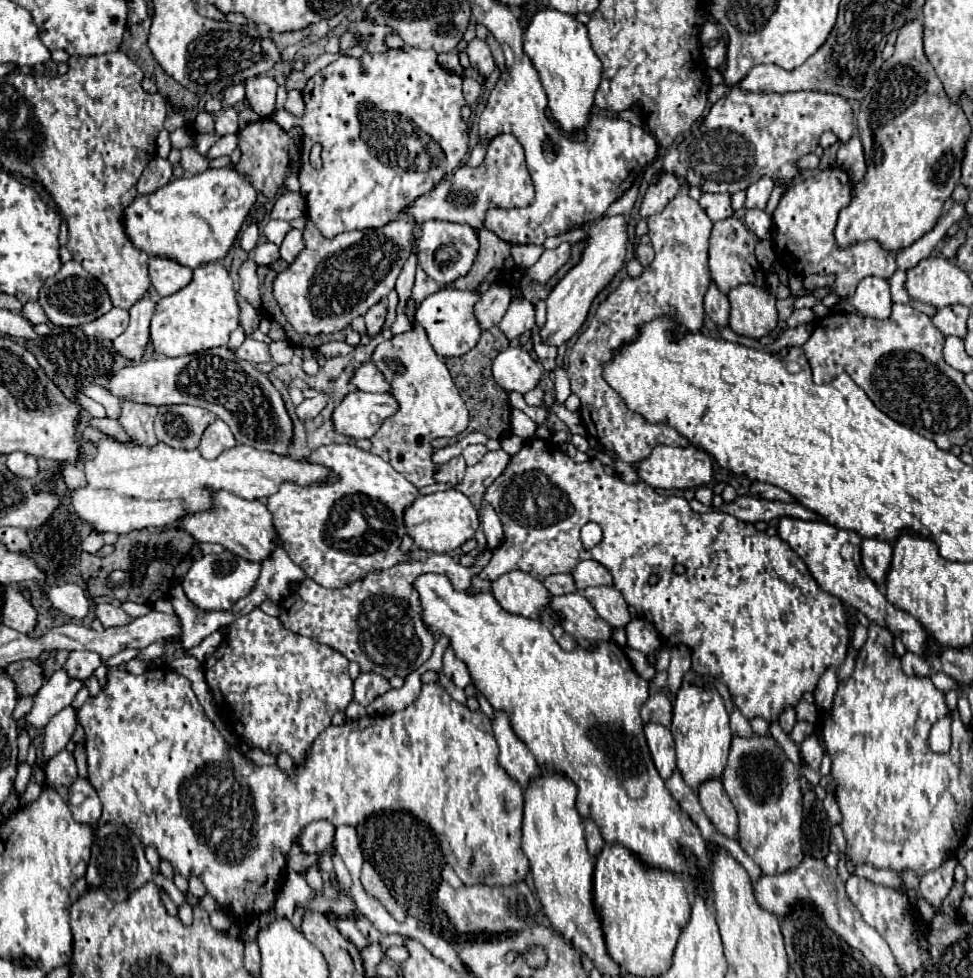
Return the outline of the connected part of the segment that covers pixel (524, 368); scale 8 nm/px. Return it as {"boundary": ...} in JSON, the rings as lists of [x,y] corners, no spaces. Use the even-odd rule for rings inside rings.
{"boundary":[[[508,346],[502,350],[492,364],[492,372],[494,380],[506,392],[516,390],[520,394],[536,388],[543,375],[538,362],[522,346]]]}

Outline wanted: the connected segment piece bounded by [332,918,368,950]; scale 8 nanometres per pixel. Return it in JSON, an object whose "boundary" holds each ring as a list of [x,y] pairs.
{"boundary":[[[336,918],[334,922],[332,922],[350,942],[354,942],[356,946],[358,946],[358,950],[362,950],[362,948],[366,948],[368,946],[368,940],[358,932],[358,928],[356,928],[356,924],[354,922],[350,922],[350,920],[340,920],[340,918]]]}

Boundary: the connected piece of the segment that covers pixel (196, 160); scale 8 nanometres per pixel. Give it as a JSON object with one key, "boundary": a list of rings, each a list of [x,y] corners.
{"boundary":[[[189,146],[181,150],[180,164],[187,174],[194,175],[203,172],[209,167],[209,162],[193,147]]]}

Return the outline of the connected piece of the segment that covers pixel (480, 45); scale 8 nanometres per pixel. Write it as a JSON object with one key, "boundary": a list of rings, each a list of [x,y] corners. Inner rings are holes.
{"boundary":[[[474,38],[468,42],[468,48],[466,48],[466,54],[472,62],[472,66],[482,72],[484,76],[488,76],[492,70],[494,70],[494,58],[492,58],[492,52],[488,48],[488,44],[480,38]]]}

